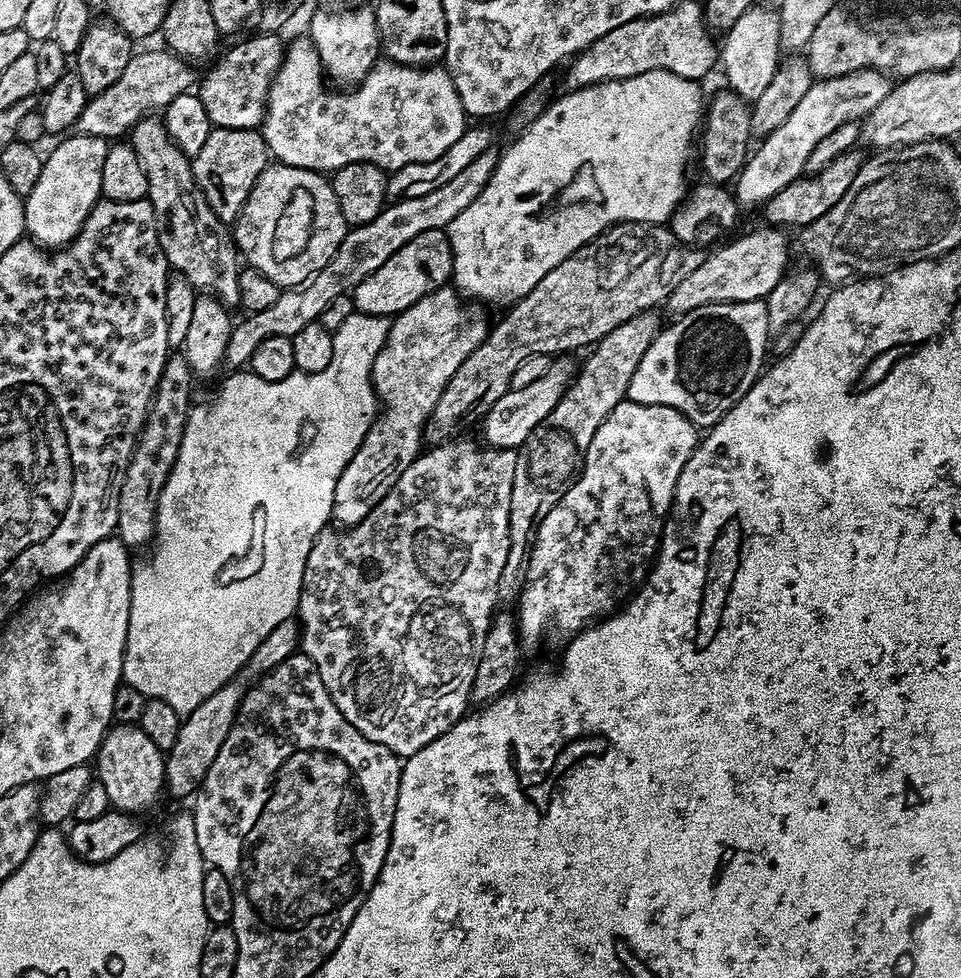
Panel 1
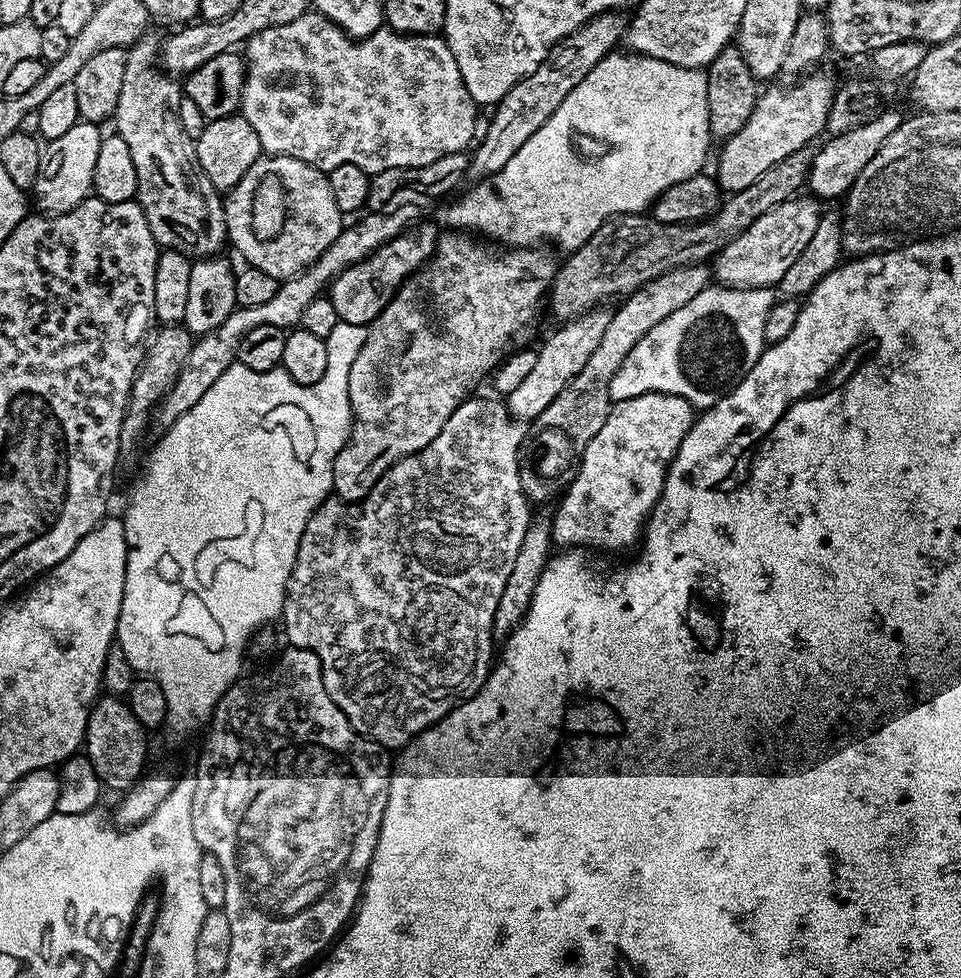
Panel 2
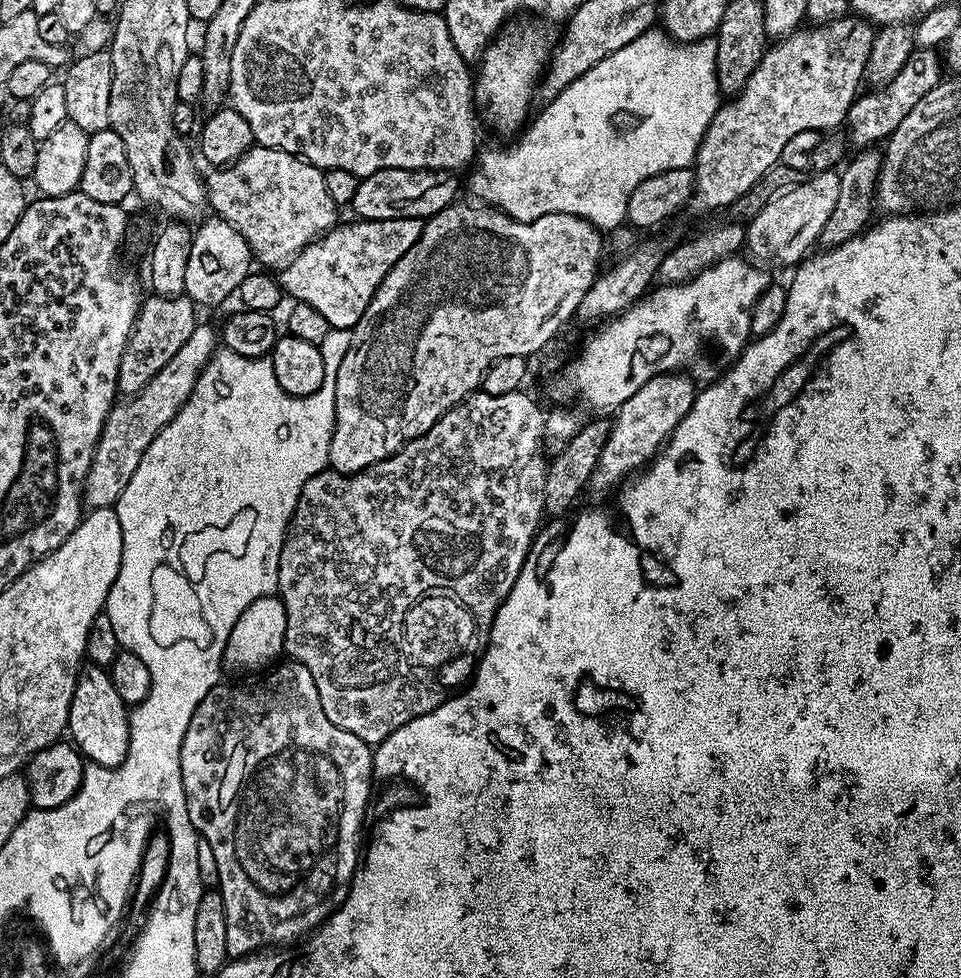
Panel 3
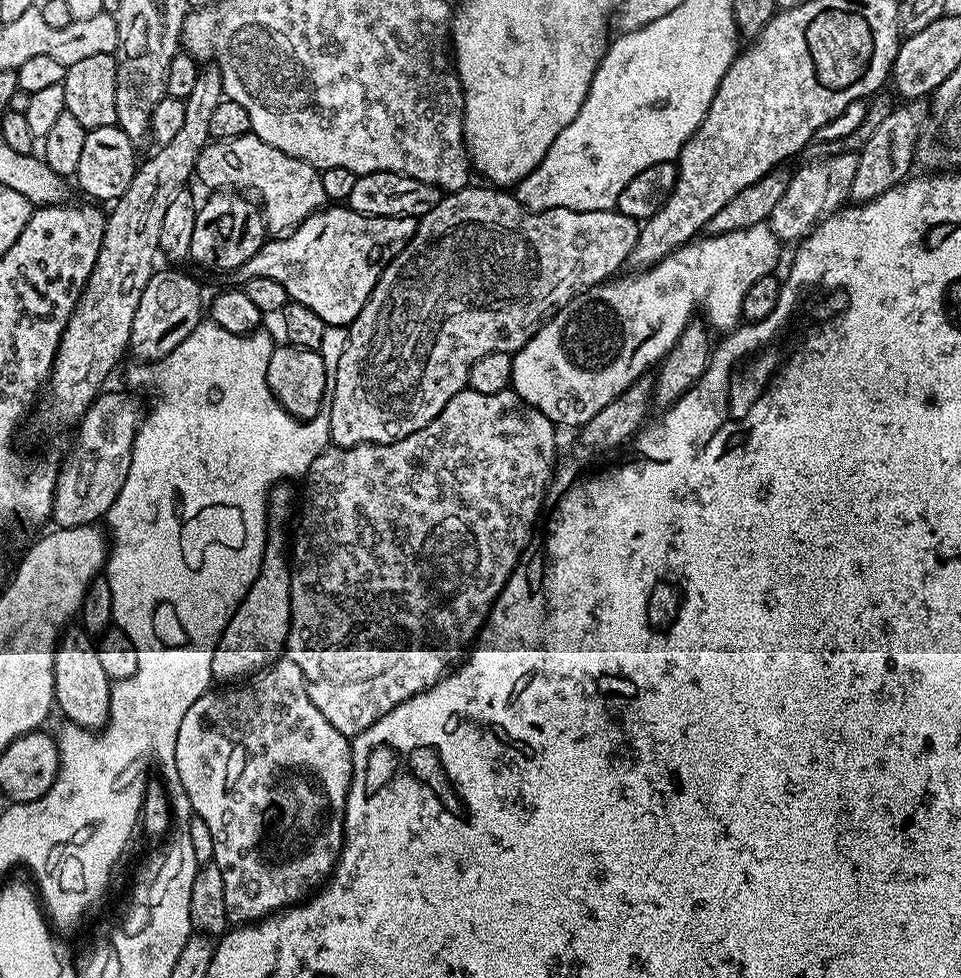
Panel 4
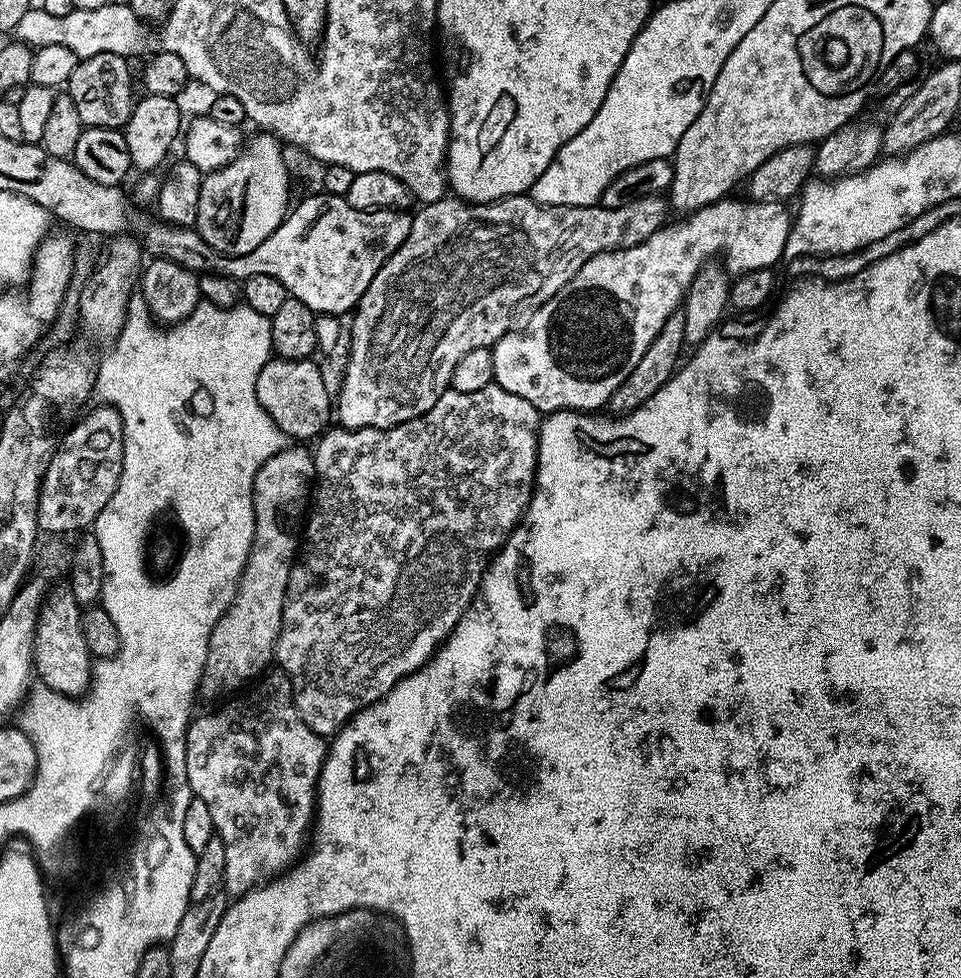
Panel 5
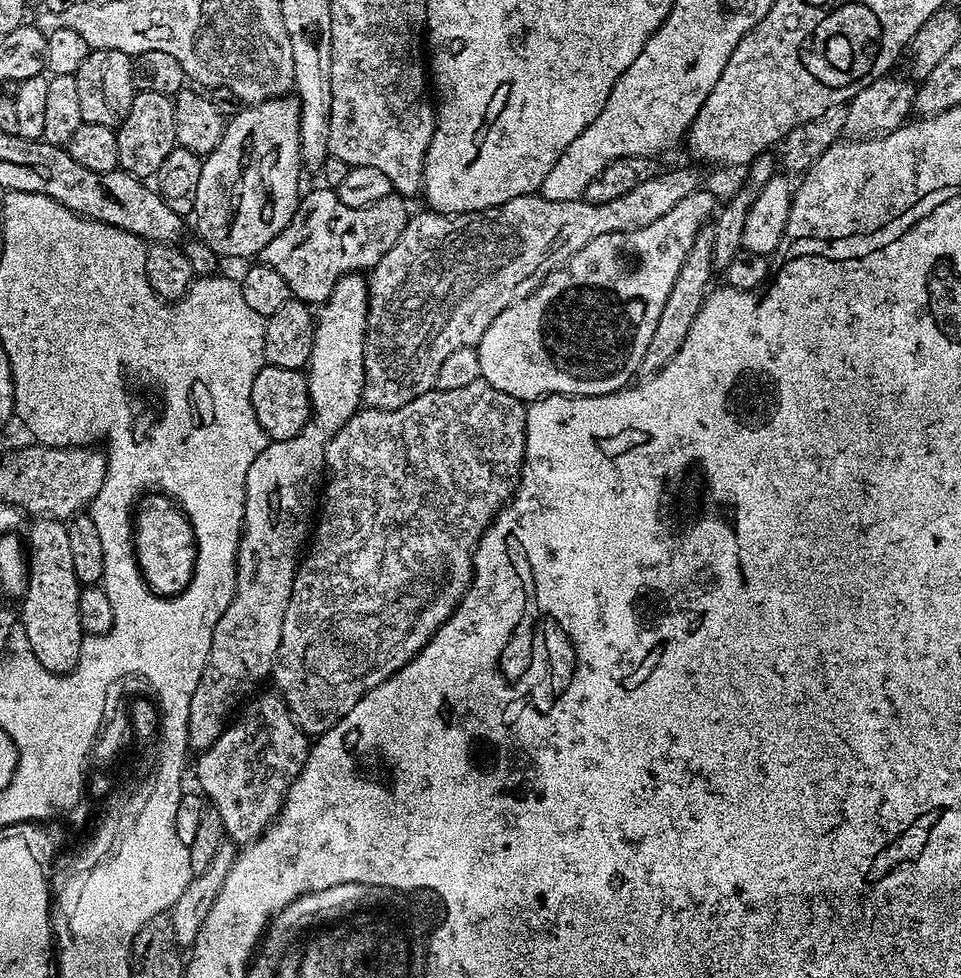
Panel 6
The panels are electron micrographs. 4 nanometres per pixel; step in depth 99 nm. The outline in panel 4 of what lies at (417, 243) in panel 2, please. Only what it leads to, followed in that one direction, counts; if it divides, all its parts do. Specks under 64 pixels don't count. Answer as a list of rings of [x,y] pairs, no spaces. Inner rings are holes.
[[[325,206],[321,208],[320,211],[310,214],[310,218],[303,220],[292,232],[269,239],[251,258],[246,262],[242,262],[240,268],[235,269],[234,276],[237,276],[237,281],[240,282],[249,280],[255,276],[258,278],[274,278],[274,282],[280,283],[282,290],[286,290],[286,294],[291,303],[310,306],[310,310],[314,310],[314,314],[318,314],[318,318],[322,318],[322,322],[326,326],[347,326],[356,321],[358,314],[362,310],[362,306],[366,306],[366,302],[370,298],[370,294],[374,290],[378,278],[384,273],[388,263],[408,245],[410,238],[416,233],[417,223],[417,217],[414,216],[367,216],[366,214],[358,214],[347,206]]]

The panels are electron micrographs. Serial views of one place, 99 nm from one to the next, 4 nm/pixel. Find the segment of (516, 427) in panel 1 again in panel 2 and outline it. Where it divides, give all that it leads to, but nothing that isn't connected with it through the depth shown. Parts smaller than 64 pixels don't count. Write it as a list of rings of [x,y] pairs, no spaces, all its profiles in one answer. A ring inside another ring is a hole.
[[[597,306],[577,316],[575,320],[561,323],[560,329],[550,333],[544,345],[539,345],[530,375],[506,397],[511,416],[521,422],[537,420],[542,410],[546,410],[546,406],[550,406],[550,402],[554,402],[554,398],[558,398],[558,394],[566,390],[574,374],[578,374],[578,370],[582,370],[586,362],[590,362],[590,354],[594,354],[598,342],[602,342],[602,334],[606,334],[606,326],[610,326],[612,312],[606,309],[607,307]]]

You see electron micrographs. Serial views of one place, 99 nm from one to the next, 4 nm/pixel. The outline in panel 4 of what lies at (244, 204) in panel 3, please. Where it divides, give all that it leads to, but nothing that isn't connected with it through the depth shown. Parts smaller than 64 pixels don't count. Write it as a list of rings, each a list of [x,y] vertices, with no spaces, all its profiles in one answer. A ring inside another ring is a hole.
[[[244,132],[240,136],[216,138],[209,142],[198,154],[194,176],[208,190],[239,190],[251,194],[262,205],[265,229],[273,237],[278,237],[292,232],[303,220],[310,218],[310,214],[325,207],[326,190],[322,190],[320,173],[321,169],[310,162],[302,162],[262,142],[262,138],[251,132]]]

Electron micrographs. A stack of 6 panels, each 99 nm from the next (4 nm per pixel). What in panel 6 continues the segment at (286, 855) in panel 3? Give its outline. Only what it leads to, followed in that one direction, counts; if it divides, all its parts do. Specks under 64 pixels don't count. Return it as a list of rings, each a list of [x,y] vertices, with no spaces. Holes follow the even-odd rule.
[[[272,690],[265,696],[260,695],[253,695],[239,709],[238,715],[225,727],[222,735],[206,751],[199,753],[200,761],[196,764],[199,791],[206,797],[207,803],[218,810],[227,839],[237,846],[253,844],[274,823],[290,786],[304,768],[310,747],[309,737],[292,717],[286,701]]]

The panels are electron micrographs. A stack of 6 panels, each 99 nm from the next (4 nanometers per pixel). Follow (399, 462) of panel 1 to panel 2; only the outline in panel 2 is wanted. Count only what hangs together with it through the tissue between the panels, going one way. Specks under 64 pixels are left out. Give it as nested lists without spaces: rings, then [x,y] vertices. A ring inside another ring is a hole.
[[[463,230],[445,231],[436,241],[436,249],[428,263],[421,266],[417,272],[413,272],[404,281],[404,285],[396,291],[394,298],[390,298],[390,302],[384,307],[382,314],[378,314],[378,318],[374,318],[372,323],[367,325],[366,342],[362,342],[362,350],[358,352],[358,358],[354,358],[354,366],[350,368],[350,378],[348,379],[350,406],[352,407],[352,433],[349,434],[348,440],[342,446],[338,458],[334,458],[332,491],[339,499],[345,502],[364,500],[366,494],[370,494],[370,490],[378,482],[378,478],[382,478],[382,474],[386,474],[386,470],[390,470],[392,464],[397,464],[402,458],[430,446],[430,442],[434,442],[434,438],[438,438],[438,430],[442,430],[442,426],[446,426],[446,418],[450,418],[450,414],[454,414],[454,410],[471,393],[468,391],[484,375],[487,377],[501,363],[502,357],[505,355],[504,347],[535,318],[536,307],[539,306],[540,300],[542,304],[542,301],[547,297],[558,267],[558,260],[555,260],[547,252],[547,247],[517,248],[512,246],[507,250],[500,250],[504,252],[500,252],[496,256],[494,249],[487,248],[486,245],[479,244],[479,242],[484,243],[475,235]]]

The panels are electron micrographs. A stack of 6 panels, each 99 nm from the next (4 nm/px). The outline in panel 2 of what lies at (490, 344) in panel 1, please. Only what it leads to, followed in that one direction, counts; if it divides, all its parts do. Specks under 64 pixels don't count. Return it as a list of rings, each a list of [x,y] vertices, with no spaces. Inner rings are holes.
[[[808,145],[766,170],[758,182],[746,190],[731,193],[714,214],[695,224],[663,224],[648,214],[611,216],[602,226],[592,228],[592,237],[556,269],[551,289],[546,297],[552,303],[557,321],[575,320],[591,308],[629,296],[646,282],[658,278],[671,268],[702,264],[714,258],[742,230],[754,226],[764,209],[773,209],[793,199],[805,187],[810,166],[816,157],[815,147]]]

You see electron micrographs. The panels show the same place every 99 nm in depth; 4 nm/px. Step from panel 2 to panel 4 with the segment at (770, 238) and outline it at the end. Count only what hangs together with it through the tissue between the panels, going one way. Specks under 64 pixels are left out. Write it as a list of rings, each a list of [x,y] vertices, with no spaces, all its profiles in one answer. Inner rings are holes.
[[[837,150],[833,156],[825,155],[821,159],[813,164],[804,164],[797,172],[795,170],[791,173],[786,192],[766,221],[777,240],[803,240],[824,217],[831,216],[851,197],[854,174],[858,171],[857,153],[852,150]]]

